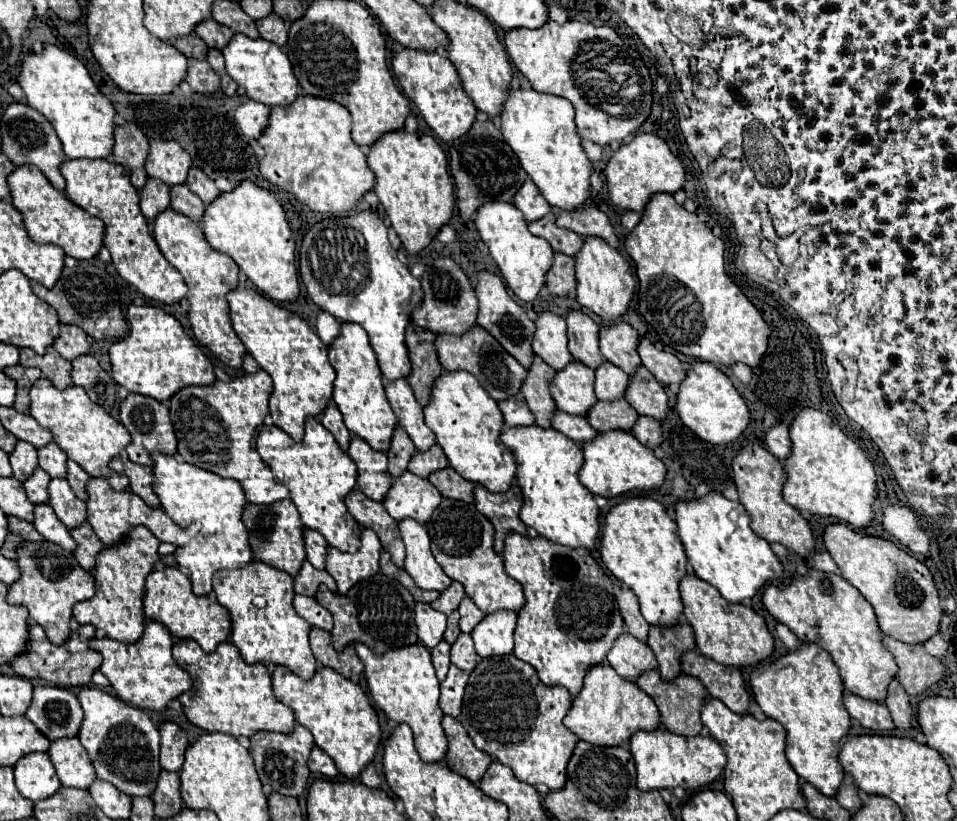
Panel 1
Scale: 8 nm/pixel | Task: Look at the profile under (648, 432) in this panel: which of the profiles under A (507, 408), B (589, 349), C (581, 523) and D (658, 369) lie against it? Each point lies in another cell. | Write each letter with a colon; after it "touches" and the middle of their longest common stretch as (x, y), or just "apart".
A: apart
B: apart
C: apart
D: apart

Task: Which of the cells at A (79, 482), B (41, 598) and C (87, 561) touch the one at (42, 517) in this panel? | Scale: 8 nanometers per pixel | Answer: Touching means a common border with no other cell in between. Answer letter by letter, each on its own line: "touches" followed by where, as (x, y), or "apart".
A: apart
B: touches (57, 544)
C: touches (73, 539)

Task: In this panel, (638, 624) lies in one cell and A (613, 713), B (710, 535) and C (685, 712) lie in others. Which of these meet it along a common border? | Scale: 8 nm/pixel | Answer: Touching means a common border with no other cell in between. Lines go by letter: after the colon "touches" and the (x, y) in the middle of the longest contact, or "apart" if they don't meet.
A: apart
B: apart
C: apart

